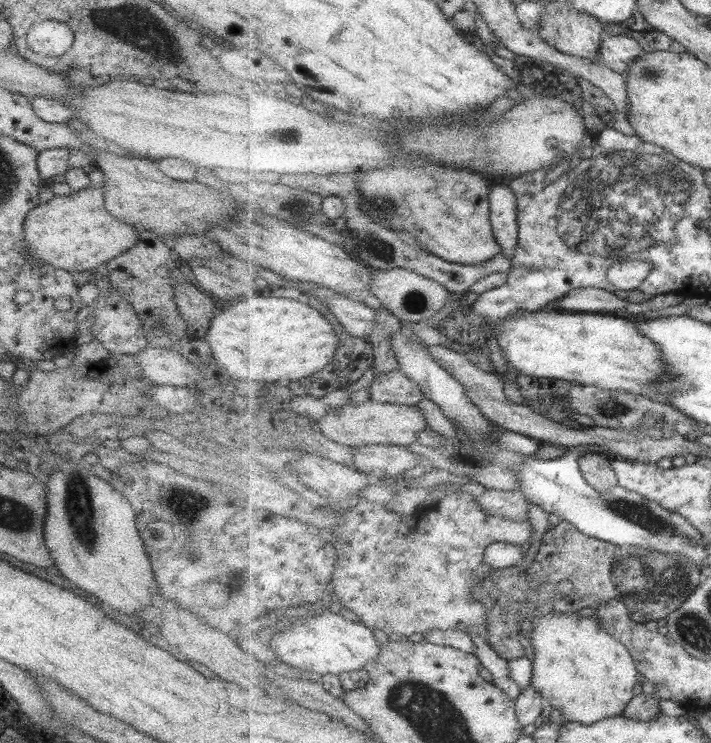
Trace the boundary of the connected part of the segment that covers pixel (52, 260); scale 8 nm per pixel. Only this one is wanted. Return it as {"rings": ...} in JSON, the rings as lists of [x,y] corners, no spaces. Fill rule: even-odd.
{"rings":[[[104,185],[92,186],[36,205],[26,215],[23,226],[26,256],[47,272],[60,268],[76,275],[95,271],[134,247],[138,243],[139,232],[106,210],[105,191]]]}

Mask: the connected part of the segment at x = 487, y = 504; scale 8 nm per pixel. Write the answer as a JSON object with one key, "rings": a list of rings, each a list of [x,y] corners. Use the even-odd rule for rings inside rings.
{"rings":[[[487,488],[484,495],[476,497],[482,506],[494,516],[503,516],[512,520],[531,519],[531,502],[520,488],[511,491]]]}

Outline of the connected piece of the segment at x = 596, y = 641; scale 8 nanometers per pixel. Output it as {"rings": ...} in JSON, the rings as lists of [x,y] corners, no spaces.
{"rings":[[[553,611],[542,617],[536,617],[533,621],[533,632],[531,634],[531,642],[533,644],[533,650],[535,651],[535,675],[533,678],[533,685],[545,696],[545,698],[552,704],[553,707],[559,709],[568,722],[580,722],[590,726],[596,722],[606,720],[606,718],[612,718],[618,716],[618,714],[625,714],[625,710],[629,707],[629,704],[636,698],[639,693],[640,682],[644,680],[641,672],[639,671],[637,659],[634,658],[629,646],[619,641],[610,631],[607,631],[600,621],[597,621],[594,616],[584,617],[576,613],[563,613]]]}

